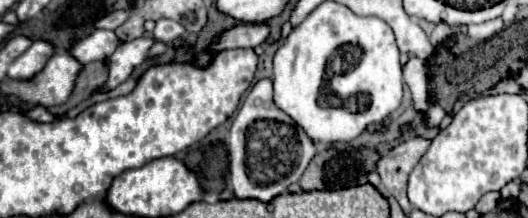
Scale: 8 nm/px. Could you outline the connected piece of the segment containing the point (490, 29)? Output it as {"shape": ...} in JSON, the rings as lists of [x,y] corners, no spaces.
{"shape":[[[494,18],[482,24],[470,24],[468,26],[468,34],[476,40],[488,40],[490,36],[494,36],[496,32],[500,32],[504,28],[504,20],[502,18]]]}

